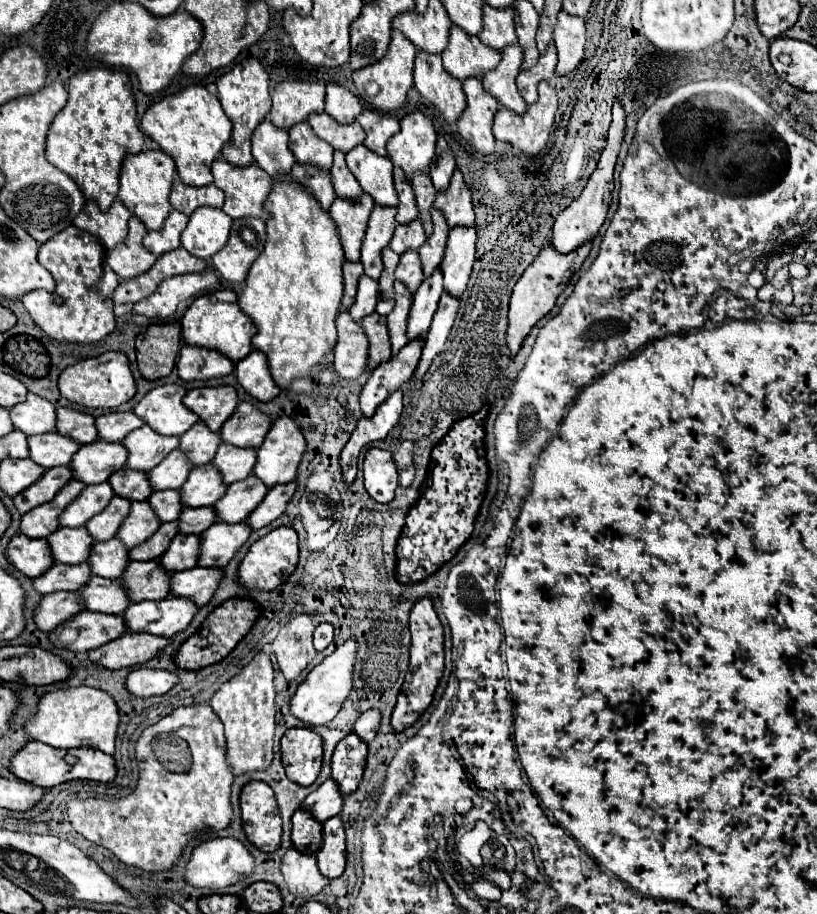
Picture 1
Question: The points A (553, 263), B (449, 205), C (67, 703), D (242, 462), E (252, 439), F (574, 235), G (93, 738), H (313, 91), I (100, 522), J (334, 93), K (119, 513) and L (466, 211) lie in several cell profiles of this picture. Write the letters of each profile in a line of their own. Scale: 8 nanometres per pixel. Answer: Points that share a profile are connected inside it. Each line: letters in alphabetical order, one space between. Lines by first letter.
A
B L
C G
D
E
F
H
I K
J

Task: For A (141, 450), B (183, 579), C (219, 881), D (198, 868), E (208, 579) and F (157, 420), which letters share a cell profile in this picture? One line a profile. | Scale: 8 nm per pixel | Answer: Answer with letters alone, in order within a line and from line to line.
A
B E
C D
F

